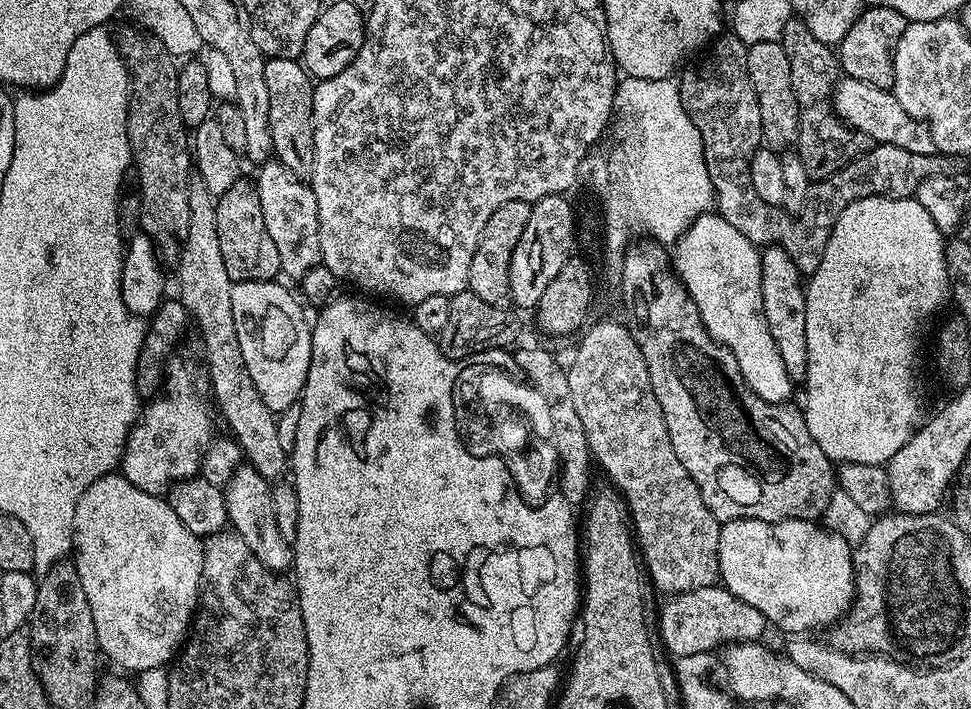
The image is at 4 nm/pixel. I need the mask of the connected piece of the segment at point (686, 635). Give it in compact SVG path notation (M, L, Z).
M723 586L681 592L665 600L668 601L660 612L660 640L672 658L715 653L721 645L750 644L759 641L766 629L763 614Z

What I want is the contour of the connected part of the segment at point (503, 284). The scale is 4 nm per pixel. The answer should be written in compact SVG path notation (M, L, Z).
M527 200L502 202L502 206L490 214L490 222L482 226L478 250L474 250L474 258L470 262L467 291L478 294L478 298L482 298L482 302L490 302L490 306L506 308L512 304L510 262L514 258L518 238L522 238L522 230L526 230L526 222L530 222L531 213L532 204Z

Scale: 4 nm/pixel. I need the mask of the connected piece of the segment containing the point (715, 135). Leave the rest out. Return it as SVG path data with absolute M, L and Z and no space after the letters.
M724 32L712 41L704 55L697 59L696 66L680 77L678 83L683 109L702 138L707 173L712 188L716 190L715 211L726 218L734 230L746 234L747 240L757 247L784 248L805 277L818 270L818 262L822 262L836 219L850 202L867 196L889 196L891 200L915 197L924 179L943 173L950 164L949 157L943 154L910 154L910 150L902 150L902 146L876 144L872 151L862 154L842 171L815 181L809 187L803 210L793 218L781 205L770 204L758 196L747 168L750 157L763 143L758 98L749 78L747 45L733 32Z

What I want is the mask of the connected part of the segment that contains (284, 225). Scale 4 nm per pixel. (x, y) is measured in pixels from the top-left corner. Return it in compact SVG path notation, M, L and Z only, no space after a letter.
M278 159L267 160L259 165L257 176L254 176L258 202L262 202L262 218L266 218L266 230L270 238L274 238L274 246L278 246L280 271L286 277L293 276L296 282L303 280L311 268L317 267L320 260L320 227L318 226L318 202L312 193L311 183L294 175Z

